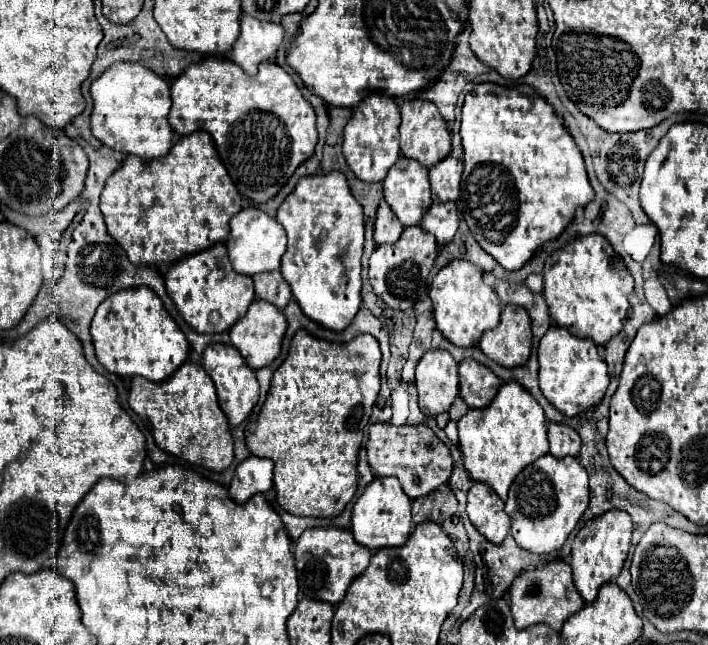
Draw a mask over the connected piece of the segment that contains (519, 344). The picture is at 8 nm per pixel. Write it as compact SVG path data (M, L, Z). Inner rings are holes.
M506 305L502 311L500 325L486 331L478 347L486 357L490 357L502 367L524 365L530 357L532 347L530 317L522 307Z

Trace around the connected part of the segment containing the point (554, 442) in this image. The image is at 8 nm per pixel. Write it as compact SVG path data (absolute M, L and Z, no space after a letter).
M550 423L548 425L548 441L550 441L550 455L554 457L576 457L580 451L580 435L560 423Z

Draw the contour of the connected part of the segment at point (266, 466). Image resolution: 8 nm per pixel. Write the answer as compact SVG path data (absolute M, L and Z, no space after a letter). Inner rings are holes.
M250 455L236 469L236 475L230 483L230 497L236 503L246 503L256 493L266 493L272 487L274 463L270 459Z

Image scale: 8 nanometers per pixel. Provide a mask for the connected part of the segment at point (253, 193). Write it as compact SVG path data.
M206 59L202 63L192 63L178 79L172 81L172 109L168 121L172 129L180 135L190 135L194 131L206 131L214 139L218 155L228 169L240 195L252 203L266 203L278 195L282 185L294 175L298 165L302 165L316 147L316 113L302 97L294 79L278 63L262 63L256 75L246 75L234 61Z

